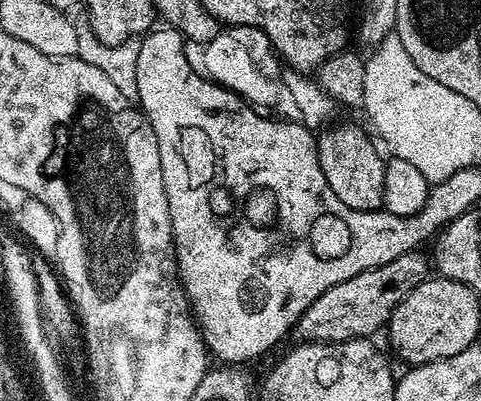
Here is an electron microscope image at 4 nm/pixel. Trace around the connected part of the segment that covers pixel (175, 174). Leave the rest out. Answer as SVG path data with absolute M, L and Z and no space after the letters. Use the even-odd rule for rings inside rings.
M154 28L140 39L139 60L137 61L137 83L139 84L139 96L137 102L139 109L151 124L155 132L155 140L159 144L159 164L163 168L163 188L167 192L167 204L171 216L171 228L173 229L173 247L177 253L177 272L181 275L181 287L185 289L185 295L189 297L190 307L197 319L197 325L201 331L201 338L205 342L205 349L218 363L221 364L245 364L248 358L257 358L265 354L284 334L288 335L293 325L300 320L303 312L327 292L325 282L329 288L335 288L335 280L327 266L321 266L321 258L315 258L317 254L311 250L311 258L277 258L282 254L281 242L275 239L283 235L279 232L290 226L294 232L305 230L305 226L321 226L321 222L333 230L341 230L341 242L349 242L349 254L381 254L381 242L377 242L377 218L369 218L369 210L352 210L347 208L331 192L331 184L327 184L327 176L323 176L323 168L319 168L319 156L317 155L317 140L314 131L308 130L297 120L278 120L273 116L257 113L248 102L242 100L238 94L233 94L227 88L209 81L204 73L193 71L189 58L185 55L187 42L181 33L172 28Z

